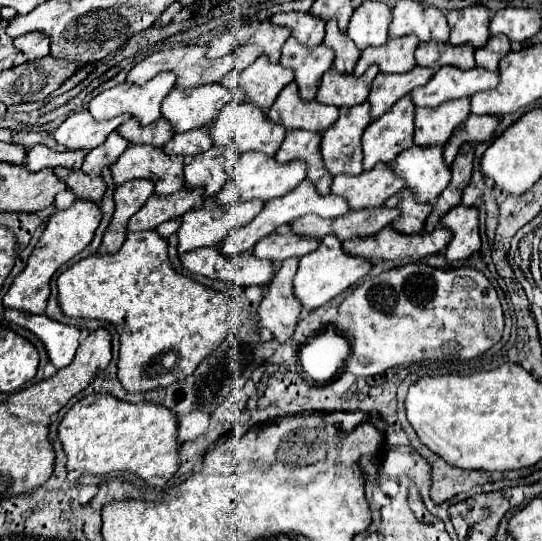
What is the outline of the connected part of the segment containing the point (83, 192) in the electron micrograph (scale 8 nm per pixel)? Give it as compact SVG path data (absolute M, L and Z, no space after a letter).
M80 170L70 172L70 176L66 178L66 188L72 190L76 194L76 198L80 200L88 200L88 202L100 202L106 186L102 182L100 176L88 176L82 174Z

